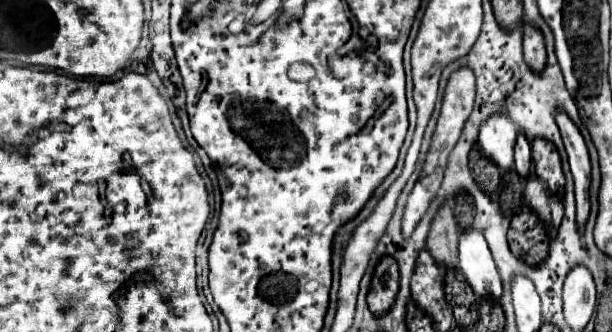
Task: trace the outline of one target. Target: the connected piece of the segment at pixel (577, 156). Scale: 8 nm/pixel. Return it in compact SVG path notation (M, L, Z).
M559 111L557 115L557 125L561 129L561 137L565 143L565 151L569 155L569 165L571 173L575 179L575 199L577 199L577 225L583 231L589 211L591 211L591 201L589 201L589 183L591 183L591 165L589 165L589 153L585 147L585 141L579 133L579 129L573 125L573 121Z

